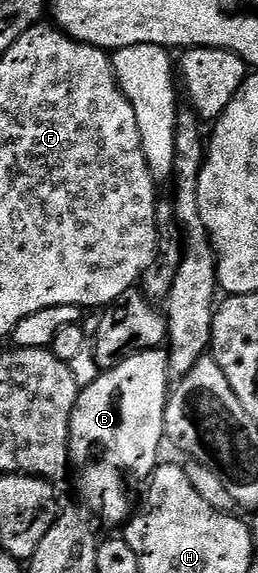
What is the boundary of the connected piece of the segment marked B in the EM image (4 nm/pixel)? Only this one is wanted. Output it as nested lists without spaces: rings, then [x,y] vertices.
[[[164,348],[148,349],[139,355],[131,355],[123,363],[97,376],[101,377],[95,378],[86,389],[84,386],[78,392],[77,406],[71,415],[69,460],[72,472],[77,472],[77,489],[85,496],[84,504],[94,514],[97,512],[107,524],[121,527],[131,517],[129,497],[125,494],[125,477],[148,478],[159,464],[157,452],[161,449],[161,441],[163,445],[166,440],[165,408],[171,392],[169,354]]]

